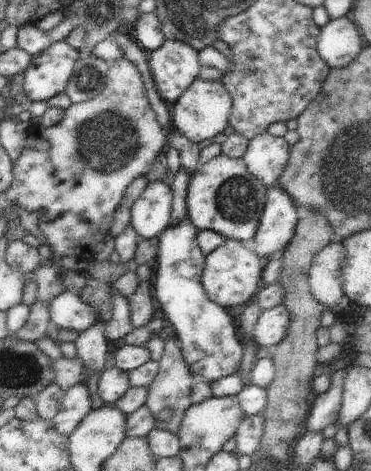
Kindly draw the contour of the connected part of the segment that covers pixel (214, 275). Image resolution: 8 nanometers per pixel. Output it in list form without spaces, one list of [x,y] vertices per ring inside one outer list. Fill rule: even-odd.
[[[227,238],[225,243],[206,256],[202,285],[210,301],[224,307],[244,305],[254,299],[262,276],[262,259],[236,239]]]

